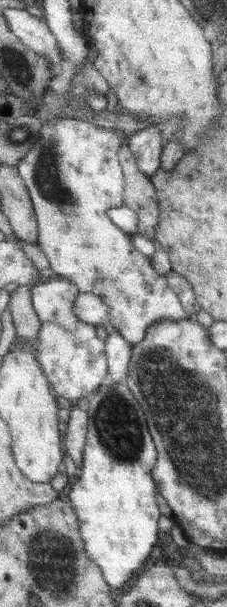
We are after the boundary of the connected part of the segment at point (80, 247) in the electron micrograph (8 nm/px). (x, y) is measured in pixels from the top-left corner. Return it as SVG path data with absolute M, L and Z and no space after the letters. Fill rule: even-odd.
M55 117L45 122L38 144L18 165L20 175L31 192L40 223L39 247L46 252L50 266L57 274L79 286L81 292L96 293L111 307L110 323L130 343L139 344L148 330L160 320L188 318L175 289L167 283L144 252L134 243L132 234L118 227L110 218L110 209L126 206L126 179L120 153L124 139L118 128L106 128L77 117Z

